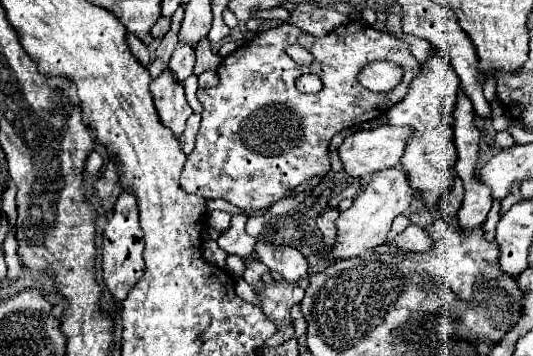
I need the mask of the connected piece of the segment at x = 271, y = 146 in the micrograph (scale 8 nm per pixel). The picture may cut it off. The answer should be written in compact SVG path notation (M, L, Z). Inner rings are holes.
M349 20L347 24L327 32L325 36L313 36L303 32L301 28L283 22L277 28L259 32L253 40L239 46L233 54L225 56L217 68L219 84L213 88L199 88L197 98L203 104L203 120L197 132L195 148L187 156L187 162L181 172L181 188L187 194L199 194L203 198L223 198L233 206L245 212L267 210L273 202L287 198L297 186L303 182L325 176L331 170L329 164L329 142L335 134L345 128L359 126L363 122L375 120L405 96L405 88L409 88L409 80L417 74L419 62L411 54L409 46L389 36L387 32L375 30L363 20ZM299 44L313 54L313 62L307 66L299 66L293 58L287 56L287 46ZM385 60L399 64L405 74L401 82L389 92L371 92L361 86L357 74L371 62ZM303 74L315 74L321 78L323 88L317 94L301 94L295 88L295 80Z

